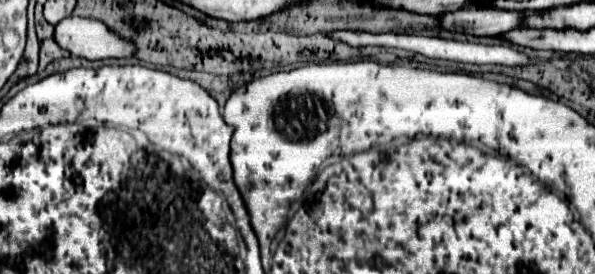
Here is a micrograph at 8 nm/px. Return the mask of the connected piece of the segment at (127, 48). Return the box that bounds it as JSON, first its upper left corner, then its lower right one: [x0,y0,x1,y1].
[54,16,134,60]

